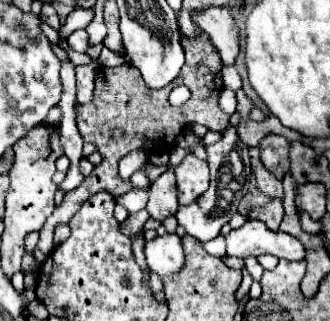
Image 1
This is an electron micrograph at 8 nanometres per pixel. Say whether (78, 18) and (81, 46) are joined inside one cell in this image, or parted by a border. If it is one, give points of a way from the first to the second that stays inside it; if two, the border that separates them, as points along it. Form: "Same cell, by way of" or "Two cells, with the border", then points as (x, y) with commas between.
Two cells, with the border (67, 39), (69, 37), (69, 34), (72, 34), (73, 32), (76, 32), (80, 29), (85, 29)

